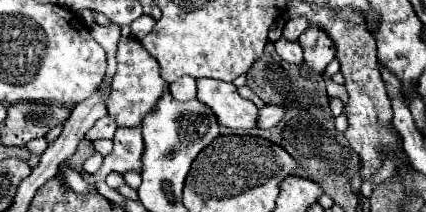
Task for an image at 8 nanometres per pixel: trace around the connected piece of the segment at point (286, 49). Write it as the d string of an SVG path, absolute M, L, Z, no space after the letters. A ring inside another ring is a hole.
M281 37L279 41L275 41L275 49L277 49L277 53L283 61L289 61L293 65L303 63L303 49L297 41L287 41L287 39Z

